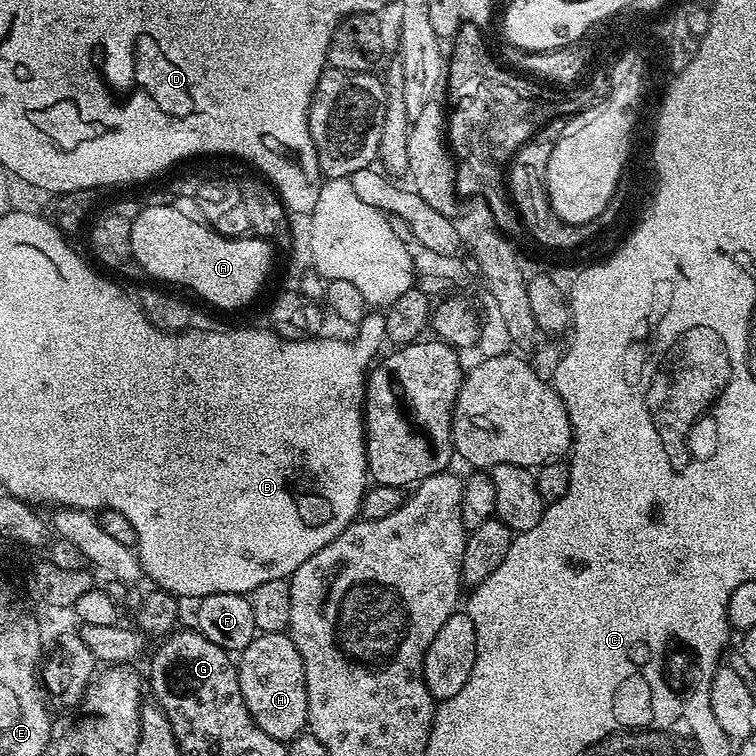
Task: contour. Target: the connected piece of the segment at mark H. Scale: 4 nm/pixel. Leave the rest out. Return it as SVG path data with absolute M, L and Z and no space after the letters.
M287 631L257 634L250 646L246 646L244 651L239 653L236 673L242 698L246 702L246 710L250 710L254 722L259 728L266 730L270 738L291 742L308 728L306 678L302 654L298 654L298 646L294 646Z

